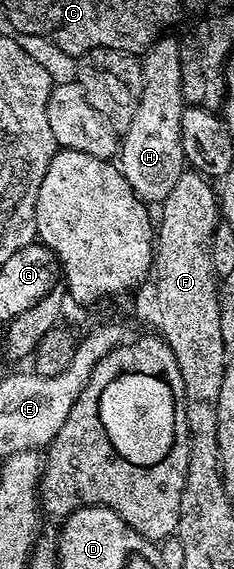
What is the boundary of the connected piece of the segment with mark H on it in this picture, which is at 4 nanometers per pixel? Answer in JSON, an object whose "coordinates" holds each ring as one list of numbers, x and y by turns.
{"coordinates":[[169,36,158,37,140,58,143,91,129,128,119,141,119,168,123,179,127,179,137,198,146,203,165,201,187,169,181,142,181,116,187,107,181,93,181,47,176,36]]}

